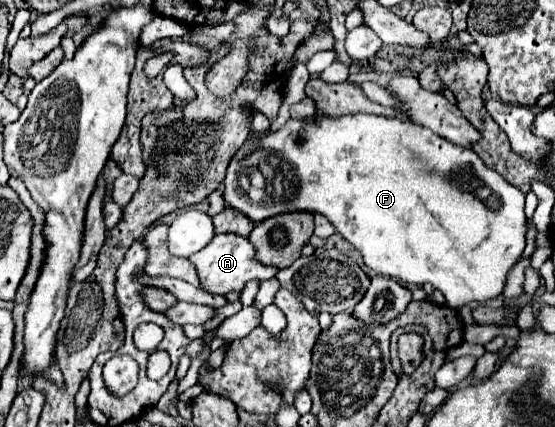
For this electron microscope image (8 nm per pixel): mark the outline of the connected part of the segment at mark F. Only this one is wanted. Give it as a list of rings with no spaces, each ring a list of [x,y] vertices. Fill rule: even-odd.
[[[368,113],[342,115],[342,117],[314,117],[312,121],[306,121],[306,123],[296,121],[296,119],[290,119],[286,123],[286,127],[270,133],[258,145],[264,147],[264,149],[272,149],[272,151],[280,153],[286,159],[286,163],[290,163],[290,167],[294,169],[294,175],[298,177],[298,187],[296,187],[294,195],[288,197],[288,199],[284,197],[284,199],[270,203],[270,205],[264,205],[263,202],[252,203],[250,195],[244,193],[240,189],[240,185],[238,185],[238,177],[240,175],[226,175],[226,181],[224,181],[224,185],[226,185],[226,189],[224,189],[224,201],[226,201],[226,205],[236,207],[238,211],[242,211],[250,219],[254,219],[254,223],[260,223],[262,219],[268,219],[270,215],[276,215],[280,211],[296,211],[298,209],[298,211],[322,213],[322,215],[326,215],[330,219],[330,223],[334,225],[336,233],[340,233],[354,249],[358,249],[362,253],[362,257],[364,257],[364,263],[370,269],[374,269],[378,275],[400,279],[400,281],[410,283],[410,285],[430,283],[430,285],[434,285],[434,289],[442,291],[442,295],[446,297],[446,303],[452,309],[460,309],[460,307],[470,305],[470,303],[484,303],[488,299],[498,297],[504,291],[504,285],[508,281],[510,269],[520,259],[520,251],[524,251],[524,247],[526,247],[526,233],[528,233],[526,213],[524,213],[524,199],[526,199],[526,195],[520,189],[512,187],[506,179],[502,179],[502,175],[498,175],[494,169],[486,169],[486,165],[482,163],[482,159],[478,155],[474,155],[472,149],[464,149],[464,147],[446,143],[446,139],[430,133],[428,129],[424,129],[420,125],[404,123],[404,121],[388,119],[388,117],[378,117],[378,115],[368,115]]]

